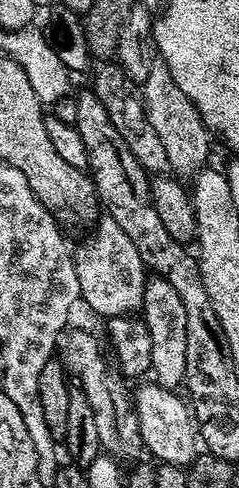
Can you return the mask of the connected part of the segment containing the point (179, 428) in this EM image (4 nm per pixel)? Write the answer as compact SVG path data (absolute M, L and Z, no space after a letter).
M154 381L147 382L139 385L144 387L134 388L133 391L135 416L141 425L143 446L148 452L152 451L156 455L154 458L159 463L169 463L187 469L194 462L201 447L188 400L182 394L179 396L172 388L161 387Z

